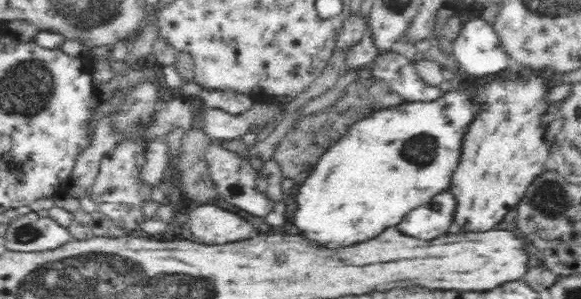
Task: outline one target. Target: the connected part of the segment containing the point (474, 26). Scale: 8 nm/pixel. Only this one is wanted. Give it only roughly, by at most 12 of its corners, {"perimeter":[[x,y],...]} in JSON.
{"perimeter":[[480,17],[461,25],[451,53],[474,78],[500,74],[508,55]]}

